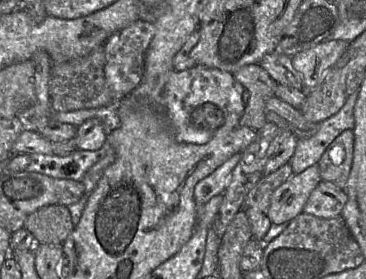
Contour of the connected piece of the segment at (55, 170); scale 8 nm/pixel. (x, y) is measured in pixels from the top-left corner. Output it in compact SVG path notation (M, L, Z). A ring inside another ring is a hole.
M106 141L96 151L76 150L67 156L31 154L25 172L37 172L53 178L82 181L85 173L114 148Z

